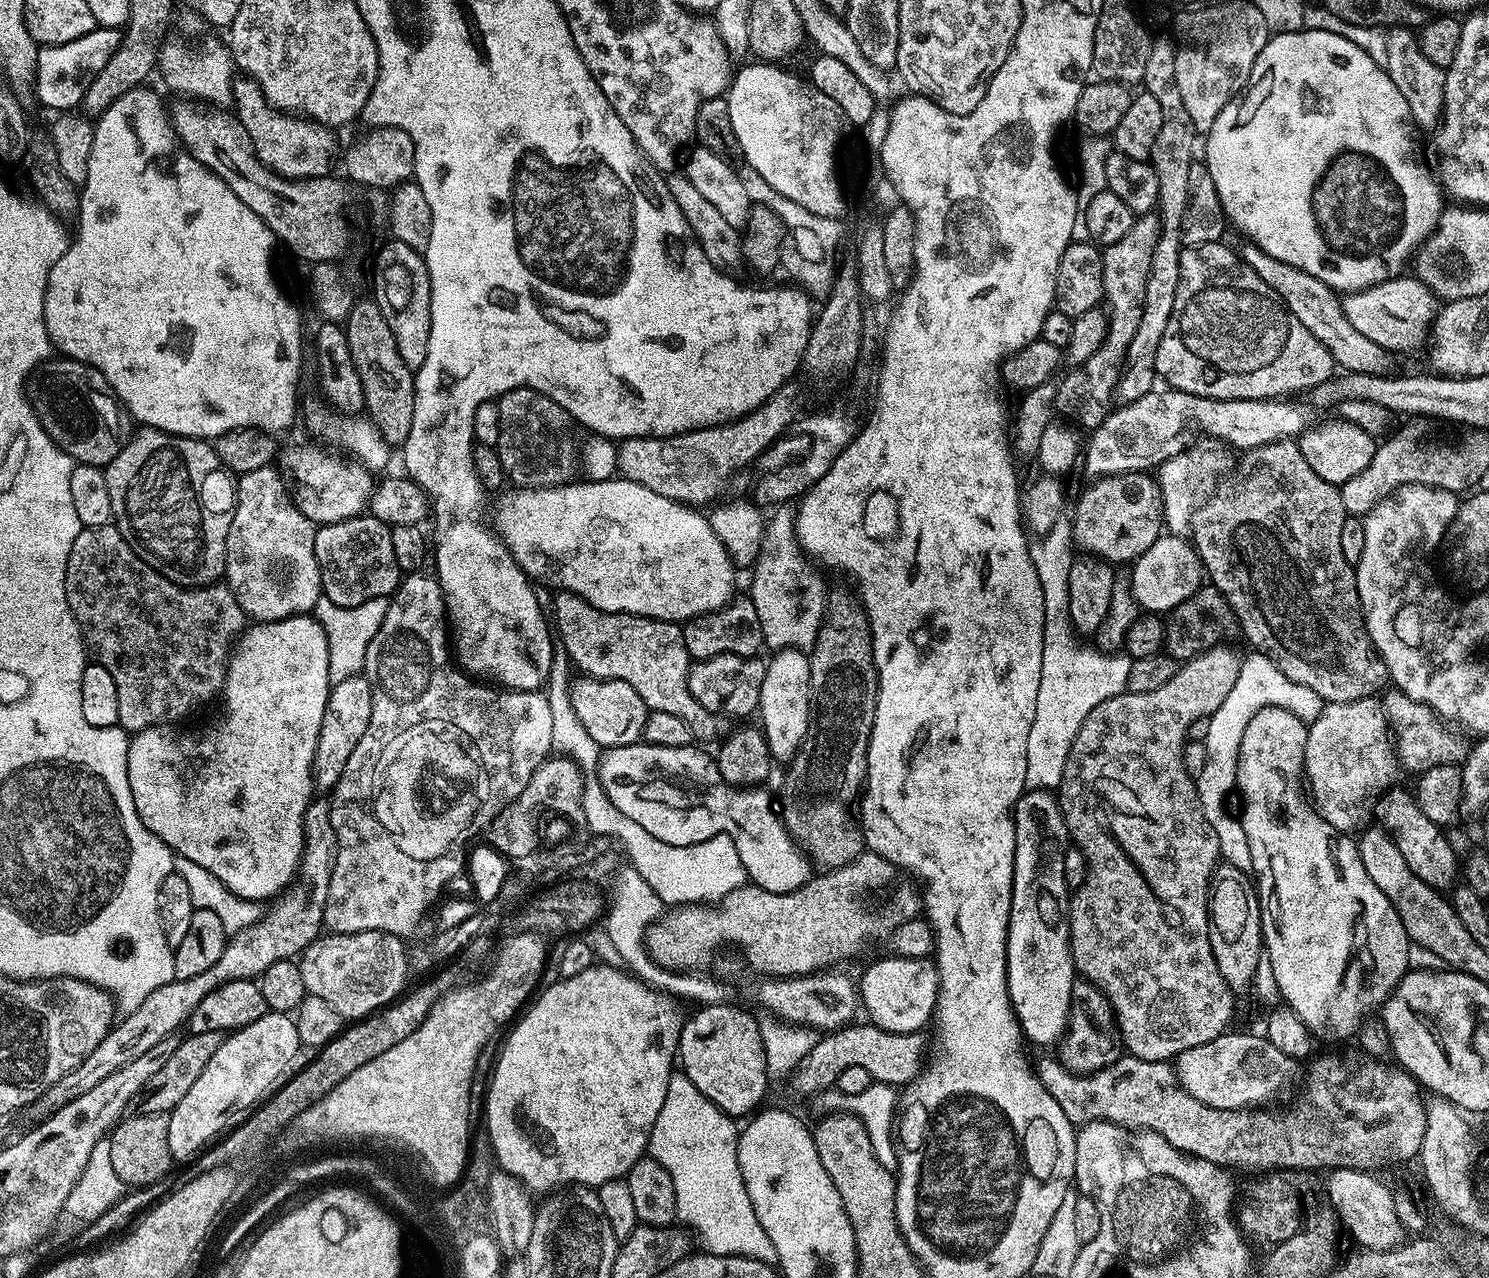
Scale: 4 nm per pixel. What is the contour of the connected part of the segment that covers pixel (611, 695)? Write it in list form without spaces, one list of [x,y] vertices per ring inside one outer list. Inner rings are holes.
[[[583,674],[577,677],[569,683],[568,697],[574,704],[574,714],[578,714],[590,738],[594,738],[601,749],[637,743],[644,735],[644,723],[650,713],[642,698],[638,698],[638,690],[621,680],[599,680]]]

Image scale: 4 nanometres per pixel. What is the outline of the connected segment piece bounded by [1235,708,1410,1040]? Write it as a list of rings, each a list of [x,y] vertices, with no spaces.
[[[1264,708],[1258,710],[1254,714],[1254,718],[1250,719],[1250,724],[1246,726],[1244,733],[1242,734],[1241,748],[1238,750],[1237,756],[1237,778],[1235,787],[1240,792],[1240,800],[1244,803],[1244,809],[1238,812],[1238,819],[1240,826],[1245,832],[1245,845],[1250,850],[1250,854],[1253,858],[1252,872],[1254,873],[1254,883],[1258,889],[1258,899],[1260,902],[1260,930],[1262,933],[1262,948],[1266,953],[1266,966],[1270,970],[1274,970],[1274,979],[1278,981],[1278,990],[1280,991],[1280,999],[1287,1007],[1294,1010],[1294,1014],[1298,1014],[1298,1018],[1302,1018],[1302,1022],[1306,1022],[1308,1029],[1312,1031],[1313,1037],[1319,1038],[1320,1036],[1324,1040],[1344,1040],[1347,1036],[1350,1038],[1357,1035],[1358,1029],[1361,1026],[1364,1012],[1370,1008],[1379,1009],[1387,1000],[1389,994],[1392,993],[1392,989],[1396,987],[1396,983],[1401,980],[1405,972],[1409,971],[1407,952],[1410,945],[1406,930],[1403,928],[1402,918],[1398,918],[1398,910],[1394,910],[1394,906],[1390,902],[1390,898],[1386,898],[1386,894],[1382,894],[1382,890],[1378,890],[1378,886],[1374,882],[1374,878],[1370,878],[1370,874],[1366,874],[1366,866],[1362,866],[1362,858],[1360,857],[1360,850],[1357,841],[1353,839],[1351,835],[1339,832],[1334,826],[1330,826],[1330,822],[1326,822],[1320,817],[1319,811],[1310,803],[1309,797],[1306,795],[1306,765],[1304,763],[1304,755],[1306,754],[1306,738],[1308,737],[1308,724],[1294,718],[1294,714],[1290,714],[1290,710],[1282,710],[1280,708]]]

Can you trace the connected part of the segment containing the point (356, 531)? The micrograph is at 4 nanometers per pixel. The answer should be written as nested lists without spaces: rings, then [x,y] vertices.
[[[371,514],[352,516],[349,520],[321,524],[314,538],[314,558],[318,558],[320,591],[343,608],[362,606],[374,598],[391,597],[399,589],[402,573],[390,543],[391,527]]]

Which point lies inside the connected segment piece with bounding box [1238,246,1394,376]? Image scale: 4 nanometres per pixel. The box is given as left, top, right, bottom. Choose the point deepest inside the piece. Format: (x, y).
(1319, 308)

